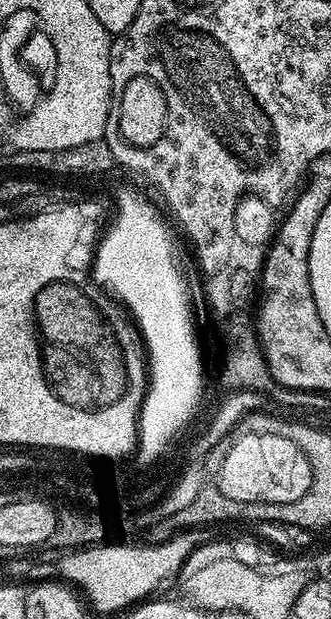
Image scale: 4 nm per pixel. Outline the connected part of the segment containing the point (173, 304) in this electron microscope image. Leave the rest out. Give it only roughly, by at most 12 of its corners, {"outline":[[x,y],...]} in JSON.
{"outline":[[124,191],[92,276],[142,334],[140,452],[199,411],[202,356],[163,219]]}

